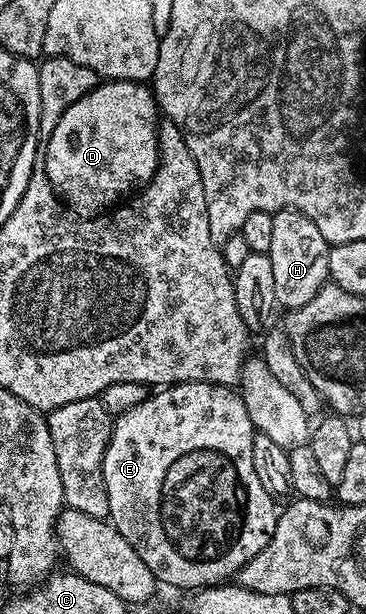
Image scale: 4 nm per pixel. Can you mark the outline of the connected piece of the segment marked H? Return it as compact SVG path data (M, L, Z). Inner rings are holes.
M277 210L271 215L271 219L273 220L273 236L269 243L269 252L267 255L269 256L269 264L273 266L273 292L275 293L276 303L278 303L280 307L283 305L285 308L284 311L290 312L301 308L301 304L309 304L309 300L311 300L313 296L317 296L317 292L328 285L327 252L329 244L325 240L325 236L321 236L321 232L317 232L317 224L313 224L313 220L309 220L309 216L305 216L301 212L297 212L296 210Z

